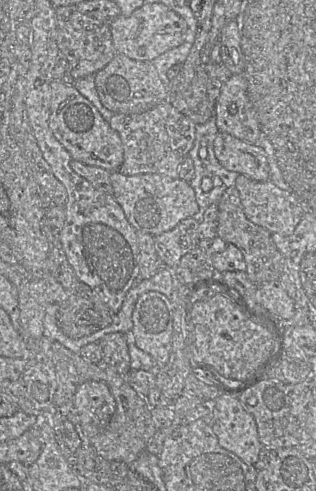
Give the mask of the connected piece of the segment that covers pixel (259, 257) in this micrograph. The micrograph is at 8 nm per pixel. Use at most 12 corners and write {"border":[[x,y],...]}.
{"border":[[237,192],[217,203],[218,236],[255,284],[280,280],[287,258],[244,214]]}

